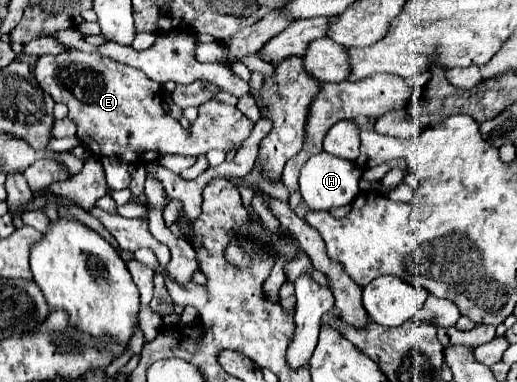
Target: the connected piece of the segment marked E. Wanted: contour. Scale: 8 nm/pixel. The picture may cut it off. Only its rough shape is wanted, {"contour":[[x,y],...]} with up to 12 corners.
{"contour":[[68,49],[34,75],[96,157],[134,165],[242,147],[210,101],[187,130],[144,71]]}

